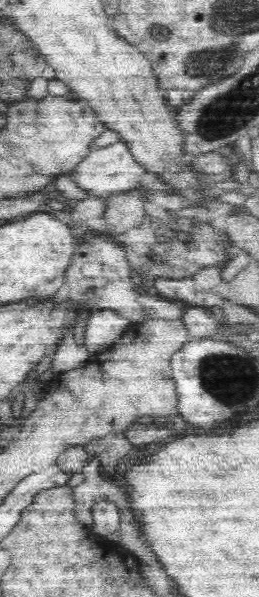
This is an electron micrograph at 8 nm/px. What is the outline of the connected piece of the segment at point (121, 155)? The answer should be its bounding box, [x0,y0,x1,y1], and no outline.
[71,140,149,197]

